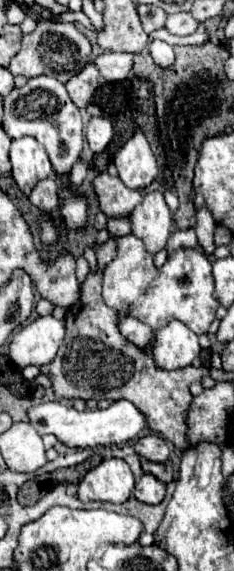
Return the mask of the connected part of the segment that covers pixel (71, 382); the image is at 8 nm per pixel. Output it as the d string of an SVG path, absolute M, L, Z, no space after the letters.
M114 238L98 244L94 248L98 258L98 270L90 272L84 286L80 300L74 308L66 312L66 338L60 346L58 356L54 362L42 366L42 374L52 380L54 394L58 398L82 398L82 400L130 400L138 406L140 412L146 414L148 426L168 438L176 448L186 450L188 446L188 424L186 424L186 410L190 408L192 394L190 384L200 382L204 376L210 374L208 368L200 366L184 366L178 370L162 370L156 366L152 354L146 354L138 346L132 346L118 330L120 314L106 306L102 300L102 270L114 260L118 252L118 244Z

